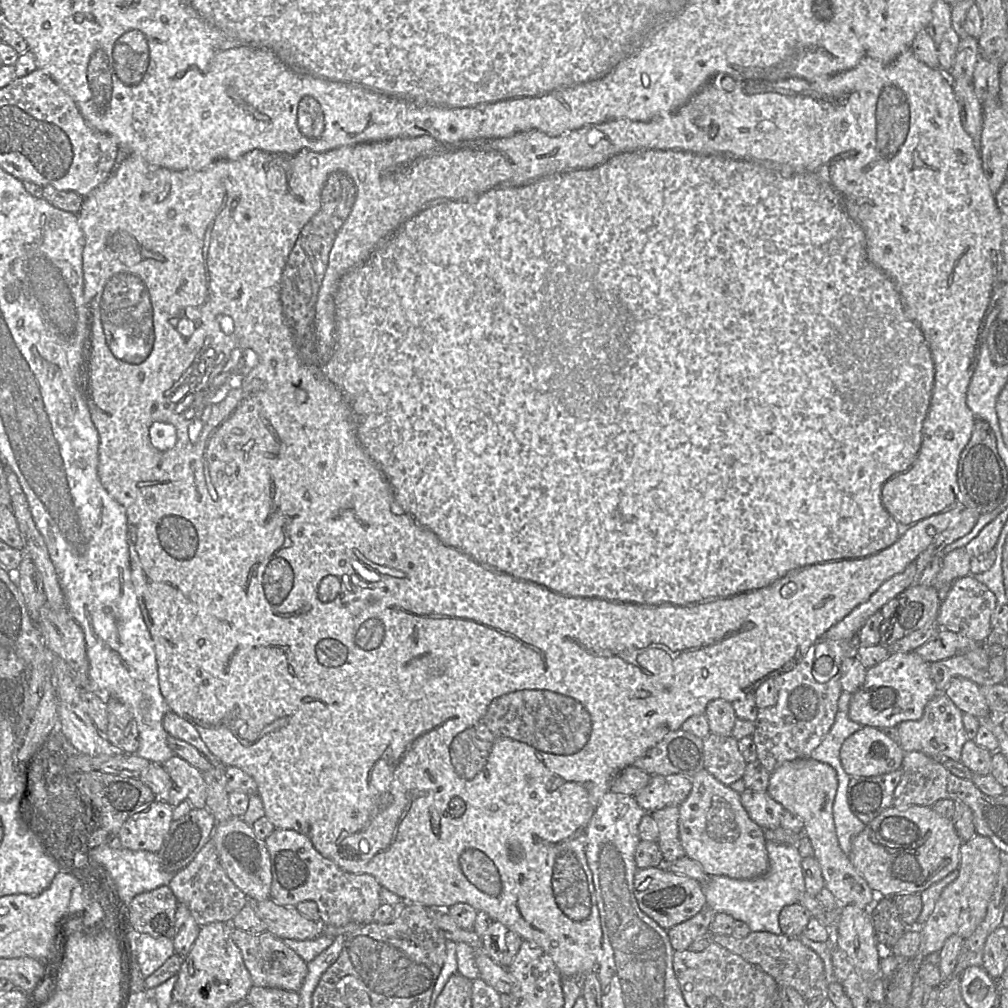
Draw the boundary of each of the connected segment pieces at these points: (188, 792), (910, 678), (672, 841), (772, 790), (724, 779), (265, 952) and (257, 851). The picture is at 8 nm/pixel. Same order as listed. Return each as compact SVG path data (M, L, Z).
M178 755L169 758L162 765L172 780L172 787L163 798L158 799L165 800L173 807L185 800L189 801L193 808L201 809L206 807L206 783L199 769Z
M914 651L896 652L867 669L862 687L851 696L848 712L850 720L862 727L878 729L898 727L902 722L919 720L925 706L939 693L931 677L930 664Z
M667 806L650 813L658 827L658 846L663 860L674 861L686 856L679 839L679 806Z
M802 758L786 761L773 771L766 792L784 810L802 820L803 834L811 843L813 856L819 863L825 887L836 898L838 905L854 905L869 909L876 901L877 895L841 850L836 837L832 809L837 786L837 773L830 765L811 758Z
M709 733L702 741L703 768L726 786L741 780L747 763L739 752L738 740Z
M232 928L231 937L241 951L244 964L248 969L253 985L258 987L279 988L298 992L308 973L307 963L282 939L269 931L260 934L251 934Z
M233 816L217 823L212 835L220 864L231 881L248 897L256 901L271 898L271 860L265 841L256 836L252 826Z

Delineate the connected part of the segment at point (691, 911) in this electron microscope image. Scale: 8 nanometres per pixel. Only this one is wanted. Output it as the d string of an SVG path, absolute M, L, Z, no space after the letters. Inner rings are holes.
M660 867L638 868L633 887L639 908L666 930L692 918L707 906L701 883Z

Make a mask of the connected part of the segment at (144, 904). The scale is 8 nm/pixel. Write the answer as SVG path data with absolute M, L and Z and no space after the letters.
M169 886L136 895L129 905L130 923L140 934L173 939L178 900Z

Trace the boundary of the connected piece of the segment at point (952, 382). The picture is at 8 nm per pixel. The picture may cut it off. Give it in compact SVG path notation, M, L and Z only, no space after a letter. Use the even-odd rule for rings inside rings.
M909 49L909 50L907 50L907 51L905 51L905 52L903 52L903 53L902 53L902 54L900 54L900 55L899 55L899 56L898 56L898 57L897 57L897 58L896 58L896 59L895 59L895 60L893 60L893 61L891 61L891 62L889 62L889 63L884 63L884 62L881 62L881 61L879 61L879 60L874 60L874 59L871 59L871 58L865 58L865 59L863 59L863 60L861 60L861 61L860 61L860 63L859 63L859 64L858 64L858 65L857 65L857 66L856 66L856 67L854 67L854 68L853 68L853 69L851 69L851 70L848 70L848 71L845 71L845 72L842 72L842 73L839 73L839 74L836 74L836 75L833 75L833 76L829 76L829 77L825 77L825 78L821 78L821 79L817 79L817 80L815 80L815 81L807 81L807 80L803 80L803 79L799 79L799 78L788 78L788 79L783 79L783 80L779 80L779 81L750 81L750 80L740 80L740 79L735 79L735 78L733 78L733 77L731 77L731 76L728 76L728 75L725 75L725 74L718 74L718 75L716 75L716 76L715 76L715 77L714 77L714 78L713 78L713 79L712 79L712 80L711 80L711 81L710 81L710 82L709 82L709 83L708 83L708 84L707 84L707 85L706 85L706 86L704 86L704 87L703 87L703 88L702 88L702 89L701 89L701 90L700 90L700 91L699 91L699 92L698 92L698 93L696 93L696 94L695 94L695 95L694 95L694 96L692 96L692 97L691 97L691 98L690 98L690 99L689 99L689 100L688 100L688 101L687 101L687 102L686 102L686 103L685 103L685 104L684 104L684 105L683 105L683 106L682 106L682 107L680 107L680 108L679 108L679 109L678 109L678 110L677 110L677 111L675 111L675 112L672 112L672 113L670 113L670 114L667 114L667 115L664 115L664 116L661 116L661 117L657 117L657 118L655 118L655 119L653 119L653 120L650 120L650 121L634 121L634 120L628 120L628 119L614 119L614 120L610 120L610 121L607 121L607 122L604 122L604 123L600 123L600 124L594 124L594 125L588 125L588 126L585 126L585 127L582 127L582 128L580 128L580 129L577 129L577 130L572 130L572 131L568 131L568 132L564 132L564 133L555 133L555 134L548 134L548 133L544 133L544 132L541 132L541 131L538 131L538 130L529 130L529 131L523 131L523 132L518 132L518 133L515 133L515 134L513 134L513 135L511 135L511 136L508 136L508 137L503 137L503 138L495 138L495 139L487 139L487 140L475 140L475 141L470 141L470 142L461 142L461 143L457 143L457 144L446 144L446 143L443 143L443 142L441 142L441 141L438 141L438 140L436 140L436 139L435 139L435 138L433 138L433 137L431 137L431 136L429 136L429 135L425 135L425 136L419 136L419 137L399 137L399 138L394 138L394 139L390 139L390 140L386 140L386 141L378 141L378 142L369 142L369 143L362 143L362 144L357 144L357 145L353 145L353 146L343 146L343 147L339 147L339 148L335 148L335 149L332 149L332 150L329 150L329 151L325 151L325 152L314 152L314 151L310 151L310 150L301 150L301 151L299 151L299 152L298 152L298 153L296 153L296 154L282 154L282 153L269 153L269 152L266 152L266 151L263 151L263 150L259 150L259 149L255 149L255 150L252 150L252 151L250 151L250 152L248 152L248 153L246 153L246 154L244 154L244 155L243 155L243 156L241 156L241 157L240 157L240 158L238 158L238 159L236 159L236 160L219 160L219 161L216 161L216 162L214 162L214 163L212 163L212 164L211 164L211 165L210 165L210 166L208 166L208 167L206 167L206 168L204 168L204 169L202 169L202 170L197 170L197 171L174 171L174 170L169 170L169 169L166 169L166 168L162 168L162 167L157 167L157 166L153 166L153 165L151 165L151 164L149 164L149 163L147 163L147 162L146 162L146 161L145 161L145 160L144 160L144 159L143 159L143 158L141 158L141 157L140 157L140 156L138 156L138 155L135 155L135 154L130 154L130 155L129 155L129 156L128 156L128 157L127 157L127 158L126 158L126 159L125 159L125 161L124 161L124 162L123 162L123 163L121 163L121 165L120 165L120 166L119 166L119 167L118 167L118 168L117 168L117 169L116 169L116 170L115 170L115 166L113 166L113 168L112 168L112 170L111 170L111 172L110 172L110 174L109 174L109 175L108 175L108 177L107 177L107 179L106 179L106 180L105 180L105 181L104 181L104 182L103 182L103 183L102 183L102 184L101 184L101 185L99 185L99 186L98 186L98 187L97 187L97 188L95 188L95 189L94 189L94 190L92 190L92 191L91 191L91 192L90 192L90 193L89 193L89 194L88 194L88 195L87 195L87 196L83 196L83 203L82 203L82 206L81 206L81 209L80 209L80 211L79 211L79 213L78 213L78 214L76 214L76 215L77 215L77 218L78 218L78 223L79 223L79 225L80 225L80 228L81 228L81 229L82 229L82 231L83 231L83 234L84 234L84 238L85 238L85 245L84 245L84 250L83 250L83 255L82 255L82 268L83 268L83 279L84 279L84 298L85 298L85 301L86 301L86 303L87 303L87 305L88 305L88 307L89 307L89 309L90 309L90 313L91 313L91 323L90 323L90 339L89 339L89 345L88 345L88 355L87 355L87 366L86 366L86 370L85 370L85 392L86 392L86 398L87 398L87 403L88 403L88 407L89 407L89 411L90 411L90 415L91 415L91 419L92 419L92 421L93 421L93 424L94 424L94 425L95 425L95 427L96 427L96 429L97 429L97 432L98 432L98 435L99 435L99 447L98 447L98 468L97 468L97 472L98 472L98 476L99 476L99 479L100 479L100 481L101 481L101 484L102 484L102 485L103 485L103 487L104 487L104 488L105 488L105 489L106 489L106 491L107 491L107 492L108 492L108 493L109 493L109 495L110 495L110 496L111 496L111 497L112 497L112 498L113 498L113 499L114 499L114 500L116 500L116 501L117 501L117 502L118 502L118 503L119 503L119 504L120 504L120 505L121 505L121 506L122 506L122 507L123 507L123 508L124 508L124 510L125 510L125 512L126 512L126 517L127 517L127 541L128 541L128 547L129 547L129 560L130 560L130 571L131 571L131 580L132 580L132 584L133 584L133 587L134 587L134 591L135 591L135 594L136 594L136 598L137 598L137 601L138 601L138 605L139 605L139 608L140 608L140 611L141 611L141 614L142 614L142 617L143 617L143 620L144 620L144 622L145 622L145 624L146 624L146 627L147 627L147 629L148 629L148 631L149 631L149 633L150 633L150 636L151 636L151 638L152 638L152 641L153 641L153 644L154 644L154 649L155 649L155 655L156 655L156 661L157 661L157 667L158 667L158 679L159 679L159 687L160 687L160 690L161 690L161 693L162 693L162 695L163 695L163 697L164 697L164 699L165 699L165 701L166 701L166 703L167 703L167 704L168 704L168 706L169 706L169 708L170 708L170 711L173 711L173 712L174 712L174 713L176 713L176 714L177 714L177 715L178 715L178 716L180 716L180 717L182 717L182 718L183 718L183 719L185 719L185 720L187 720L187 721L188 721L188 722L190 722L190 723L191 723L191 724L192 724L192 725L193 725L193 726L194 726L194 727L195 727L195 728L196 728L196 729L197 729L197 731L198 731L198 732L199 732L199 734L200 734L200 737L201 737L201 738L202 738L202 740L203 740L203 741L204 741L204 742L205 742L205 744L206 744L206 745L207 745L207 747L208 747L208 749L209 749L209 750L210 750L210 752L211 752L211 753L212 753L212 754L213 754L213 755L214 755L214 756L215 756L215 757L217 757L217 758L218 758L218 759L219 759L219 760L220 760L220 761L221 761L221 762L222 762L222 764L224 764L224 765L225 765L225 767L227 767L227 766L235 766L235 767L238 767L238 768L240 768L240 769L241 769L241 770L243 770L243 771L244 771L244 772L246 772L246 773L247 773L247 774L248 774L248 775L250 775L250 776L251 776L251 777L252 777L252 778L253 778L253 779L254 779L254 780L255 780L255 782L256 782L256 784L257 784L257 787L258 787L258 795L259 795L259 796L260 796L260 798L261 798L261 800L262 800L262 802L263 802L263 805L264 805L264 810L265 810L265 815L264 815L264 816L266 816L266 817L267 817L267 818L268 818L268 819L269 819L269 821L270 821L270 822L271 822L271 823L272 823L272 824L273 824L273 825L274 825L274 827L275 827L275 829L292 829L292 830L295 830L295 831L297 831L297 832L299 832L299 833L302 833L302 834L304 834L304 835L306 835L306 836L307 836L307 837L308 837L308 838L309 838L309 839L310 839L310 840L311 840L311 842L312 842L312 844L313 844L313 846L314 846L314 847L315 847L315 849L316 849L316 850L317 850L317 851L318 851L318 852L319 852L319 853L320 853L320 854L321 854L321 855L322 855L322 856L324 856L324 857L325 857L325 858L328 858L328 859L329 859L329 860L331 860L331 861L333 861L333 862L334 862L334 863L335 863L335 864L336 864L336 865L337 865L337 866L338 866L338 867L339 867L339 868L340 868L340 869L342 869L342 870L344 870L344 871L346 871L346 872L349 872L349 873L355 873L355 874L369 874L369 875L371 875L371 876L373 876L373 877L374 877L374 878L375 878L375 879L376 879L376 881L377 881L377 882L378 882L378 883L379 883L379 884L380 884L380 885L381 885L381 886L382 886L382 887L384 887L384 888L386 888L386 889L388 889L388 890L389 890L389 891L391 891L391 892L393 892L393 893L394 893L394 894L396 894L396 895L398 895L398 896L399 896L399 897L401 897L401 898L402 898L402 900L403 900L403 901L404 901L404 902L405 902L405 903L414 903L414 904L421 904L421 905L424 905L424 906L426 906L426 907L428 907L428 908L430 908L430 909L449 909L449 907L451 907L451 906L452 906L452 905L454 905L454 904L456 904L456 903L467 903L467 904L469 904L469 905L471 905L471 906L472 906L472 907L473 907L473 908L474 908L474 909L475 909L475 910L476 910L476 911L484 911L484 912L486 912L486 913L487 913L487 914L488 914L488 915L489 915L489 916L490 916L490 917L491 917L491 918L492 918L492 919L493 919L493 920L494 920L494 921L498 921L498 922L500 922L500 923L502 923L502 924L503 924L503 925L505 925L505 926L506 926L506 927L507 927L507 929L508 929L508 930L510 930L510 931L513 931L513 932L515 932L515 933L517 933L517 934L519 934L519 935L520 935L520 936L521 936L521 938L522 938L522 939L523 939L523 940L527 940L527 941L529 941L529 942L532 942L532 943L533 943L533 944L535 944L535 945L537 945L537 946L539 946L539 947L540 947L540 948L542 948L542 949L543 949L543 950L544 950L544 951L545 951L545 952L546 952L546 953L547 953L547 954L549 954L549 955L550 955L550 957L551 957L551 958L552 958L552 960L553 960L553 961L554 961L554 963L555 963L555 965L556 965L556 967L557 967L557 969L558 969L558 970L559 970L559 973L560 973L560 975L561 975L561 976L562 976L562 977L572 977L572 978L578 978L578 979L580 979L580 981L581 981L581 978L582 978L582 977L583 977L583 976L584 976L584 975L585 975L585 974L588 974L588 973L590 973L590 972L596 972L596 969L597 969L597 964L598 964L598 962L599 962L599 960L600 960L600 956L601 956L601 950L602 950L602 927L601 927L601 921L600 921L600 915L599 915L599 909L598 909L598 906L597 906L597 899L596 899L596 893L595 893L595 888L594 888L594 884L593 884L593 876L592 876L592 872L591 872L591 870L590 870L590 868L589 868L589 866L588 866L588 864L587 864L587 860L586 860L586 855L585 855L585 843L586 843L586 832L587 832L587 827L588 827L588 823L589 823L589 821L590 821L590 819L591 819L591 817L592 817L592 815L593 815L593 813L594 813L594 812L595 812L595 810L596 810L596 808L597 808L597 806L598 806L598 805L599 805L599 803L600 803L600 801L601 801L601 799L602 799L602 797L603 797L603 796L604 796L604 794L605 794L605 793L606 793L606 792L608 792L608 791L609 791L609 790L610 790L610 786L611 786L611 783L612 783L612 781L613 781L613 780L614 780L614 778L615 778L615 777L616 777L616 776L617 776L617 775L618 775L618 773L619 773L619 772L620 772L620 771L621 771L621 770L622 770L622 769L624 769L624 768L625 768L625 767L627 767L627 766L629 766L629 765L633 765L633 762L634 762L634 761L635 761L635 760L636 760L636 759L637 759L637 758L639 758L639 757L640 757L640 756L643 756L643 755L644 755L644 754L645 754L645 753L646 753L646 751L648 751L648 750L649 750L649 749L650 749L650 748L652 748L652 747L653 747L653 746L655 746L655 745L656 745L656 744L657 744L657 743L658 743L658 742L660 742L660 741L661 741L661 740L662 740L662 739L663 739L663 738L664 738L664 737L665 737L665 736L666 736L666 735L668 735L668 734L669 734L669 733L671 733L671 732L674 732L674 731L677 731L677 730L679 730L679 729L680 729L680 728L681 728L681 726L682 726L682 724L683 724L683 723L684 723L684 722L685 722L685 721L686 721L686 720L687 720L687 719L688 719L688 718L690 718L690 717L692 717L692 716L696 716L696 715L702 715L702 714L704 714L704 713L705 713L705 709L706 709L706 706L707 706L707 704L708 704L708 703L709 703L709 702L710 702L710 701L713 701L713 700L716 700L716 699L722 699L722 700L725 700L725 701L727 701L727 702L730 702L730 703L733 703L733 702L735 702L735 701L739 701L739 700L743 700L743 699L744 699L744 698L745 698L745 697L746 697L746 696L747 696L747 695L749 695L749 694L752 694L752 693L754 693L754 692L755 692L755 691L756 691L756 689L757 689L757 688L758 688L758 687L759 687L759 686L760 686L760 685L761 685L761 684L762 684L762 683L763 683L763 682L765 682L765 681L766 681L766 680L768 680L768 679L770 679L770 678L774 678L774 677L776 677L776 676L778 676L778 675L781 675L781 674L783 674L783 673L786 673L786 672L788 672L788 671L790 671L790 670L791 670L791 669L792 669L792 668L794 668L794 667L795 667L795 666L796 666L796 665L797 665L797 664L798 664L798 663L799 663L799 662L800 662L800 661L801 661L801 660L802 660L802 658L803 658L803 657L804 657L804 656L805 656L805 654L806 654L806 653L807 653L807 651L808 651L808 650L809 650L809 649L810 649L810 648L811 648L811 647L812 647L812 646L813 646L813 645L814 645L814 644L815 644L815 643L816 643L816 642L817 642L817 641L818 641L818 640L820 640L820 639L822 639L822 638L823 638L823 635L824 635L824 634L825 634L825 633L826 633L826 631L827 631L827 630L828 630L828 629L830 629L830 628L831 628L831 627L832 627L832 626L834 626L834 625L835 625L835 624L837 624L837 623L838 623L838 622L840 622L840 621L841 621L841 620L842 620L842 619L843 619L843 618L844 618L844 617L846 617L846 616L847 616L847 615L848 615L848 614L849 614L849 613L850 613L850 612L851 612L851 611L852 611L852 610L853 610L853 609L854 609L854 608L855 608L855 607L857 607L857 606L858 606L858 605L860 605L860 604L862 604L862 603L864 603L864 602L865 602L865 601L867 601L867 600L868 600L868 599L869 599L869 597L870 597L870 596L871 596L871 595L872 595L872 594L873 594L873 593L874 593L874 592L875 592L875 591L876 591L876 590L877 590L877 589L878 589L878 588L879 588L879 587L880 587L880 585L881 585L881 584L882 584L882 583L883 583L883 582L885 582L885 581L886 581L886 580L888 580L888 579L890 579L890 578L891 578L891 577L892 577L892 576L894 576L894 575L896 575L896 574L899 574L899 573L901 573L901 572L903 572L903 571L904 571L904 570L905 570L905 568L906 568L906 567L907 567L907 566L908 566L908 565L909 565L909 564L910 564L910 563L911 563L911 562L913 562L913 561L914 561L914 560L915 560L915 559L916 559L916 558L917 558L917 557L918 557L918 556L919 556L919 555L920 555L920 554L921 554L921 553L922 553L922 552L923 552L923 551L925 551L925 550L926 550L926 549L927 549L927 548L928 548L928 546L929 546L929 545L930 545L930 544L931 544L931 543L932 543L932 542L933 542L933 541L934 541L934 540L935 540L935 539L936 539L936 538L937 538L937 537L938 537L938 535L940 535L940 534L941 534L941 533L942 533L942 532L943 532L943 531L945 531L945 530L946 530L946 529L948 529L948 528L949 528L949 527L952 527L952 526L954 526L954 525L955 525L955 524L957 524L957 522L958 522L958 521L959 521L959 520L960 520L960 517L961 517L961 513L962 513L962 511L963 511L963 510L964 510L964 508L965 508L965 506L964 506L964 504L963 504L963 502L962 502L962 496L961 496L961 493L960 493L960 490L959 490L959 485L958 485L958 481L957 481L957 468L958 468L958 462L959 462L959 458L960 458L960 455L961 455L961 453L962 453L962 451L963 451L963 449L964 449L964 448L965 448L965 447L966 447L966 445L967 445L967 444L968 444L968 442L969 442L969 440L970 440L970 438L971 438L971 436L972 436L972 432L973 432L973 429L974 429L974 424L975 424L975 419L976 419L976 417L975 417L975 416L974 416L974 414L973 414L973 413L972 413L972 412L971 412L971 410L970 410L970 408L969 408L969 407L968 407L968 406L967 406L967 389L968 389L968 385L969 385L969 382L970 382L970 380L971 380L971 377L972 377L972 375L973 375L973 372L974 372L974 369L975 369L975 366L976 366L976 362L977 362L977 358L978 358L978 351L979 351L979 347L980 347L980 343L981 343L981 340L982 340L982 326L983 326L983 322L984 322L984 318L985 318L985 317L986 317L986 315L987 315L987 314L988 314L988 313L989 313L989 311L990 311L990 309L991 309L991 308L992 308L992 307L993 307L993 306L994 306L994 303L995 303L995 302L996 302L996 301L997 301L997 299L998 299L998 294L999 294L999 287L1000 287L1000 275L1001 275L1001 270L1002 270L1002 263L1003 263L1003 255L1002 255L1002 219L1001 219L1001 214L1000 214L1000 211L999 211L999 209L998 209L998 206L997 206L997 204L996 204L996 201L995 201L995 195L994 195L994 194L993 194L993 193L992 193L992 192L991 192L991 190L990 190L990 187L989 187L989 184L988 184L988 180L987 180L987 178L986 178L986 175L985 175L985 173L984 173L984 169L983 169L983 165L982 165L982 160L981 160L981 157L980 157L980 153L979 153L979 149L978 149L978 147L977 147L977 145L976 145L976 144L975 144L975 143L974 143L974 141L973 141L973 139L972 139L972 138L971 138L971 137L970 137L970 135L969 135L969 134L968 134L968 133L967 133L967 132L966 132L966 131L965 131L965 129L964 129L964 127L963 127L963 124L962 124L962 121L961 121L961 114L960 114L960 107L959 107L959 103L958 103L958 100L957 100L957 98L956 98L956 96L955 96L955 93L954 93L954 90L953 90L953 87L952 87L952 85L951 85L951 80L950 80L950 79L949 79L949 77L948 77L948 75L946 75L946 74L945 74L945 73L944 73L944 72L943 72L943 71L941 71L941 70L940 70L940 69L933 69L933 68L930 68L930 67L928 67L928 66L927 66L927 65L926 65L926 64L924 64L924 63L923 63L923 62L921 62L921 61L919 61L919 60L918 60L918 59L917 59L917 58L916 58L916 57L915 57L915 55L914 55L914 54L913 54L913 52L912 52L912 50L911 50L911 49Z

